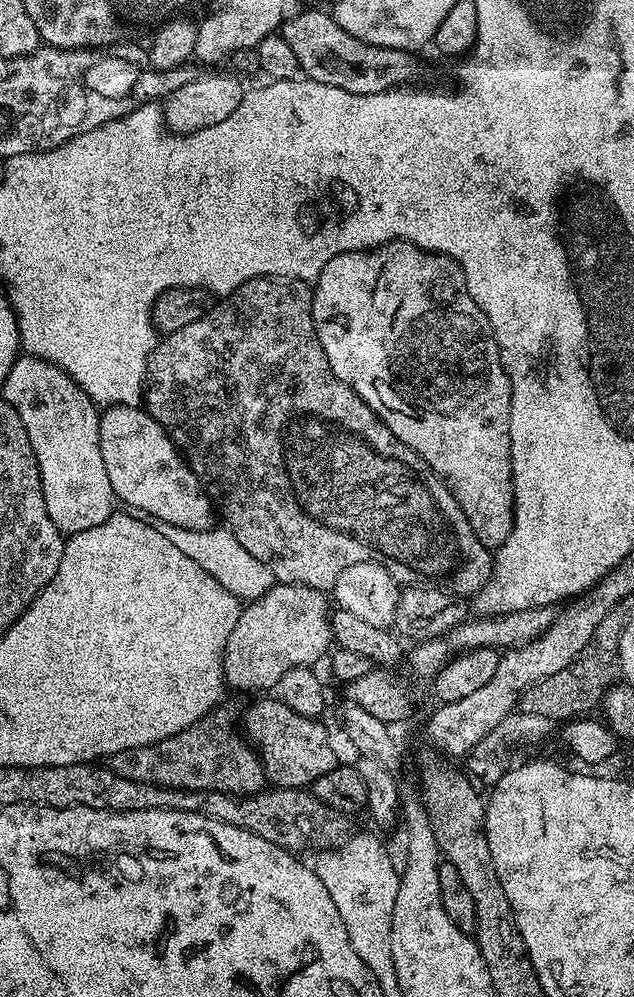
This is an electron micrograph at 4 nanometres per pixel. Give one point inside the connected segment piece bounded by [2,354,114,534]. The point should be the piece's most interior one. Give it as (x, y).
(62, 422)

